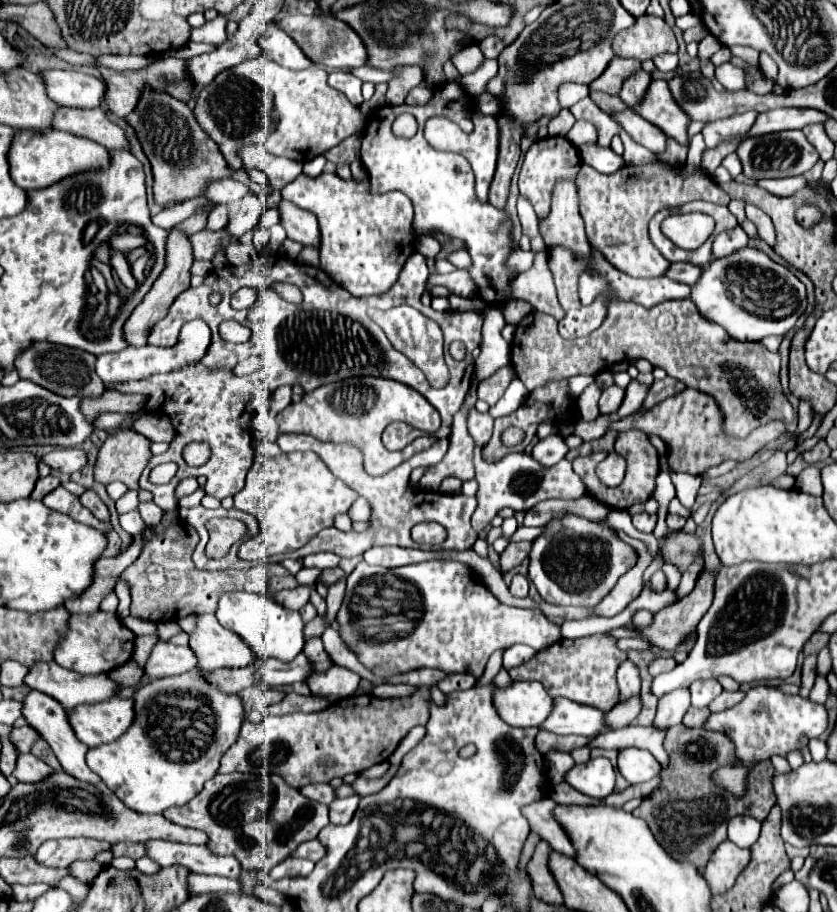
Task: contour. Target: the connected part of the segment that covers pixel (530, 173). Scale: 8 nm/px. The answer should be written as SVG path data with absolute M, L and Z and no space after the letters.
M546 137L536 141L530 151L526 153L522 171L520 171L520 193L532 203L538 219L548 217L550 209L550 197L552 197L552 185L558 181L558 177L576 177L580 169L580 155L578 149L564 137Z

